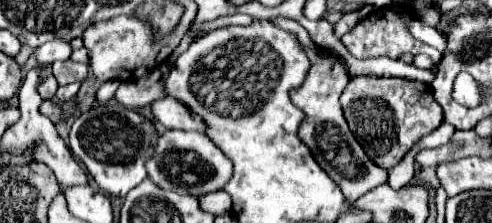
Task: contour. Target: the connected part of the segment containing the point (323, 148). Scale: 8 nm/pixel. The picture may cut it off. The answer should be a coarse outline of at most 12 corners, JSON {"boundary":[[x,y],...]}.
{"boundary":[[324,50],[290,94],[298,136],[352,204],[388,182],[346,126],[350,78]]}

